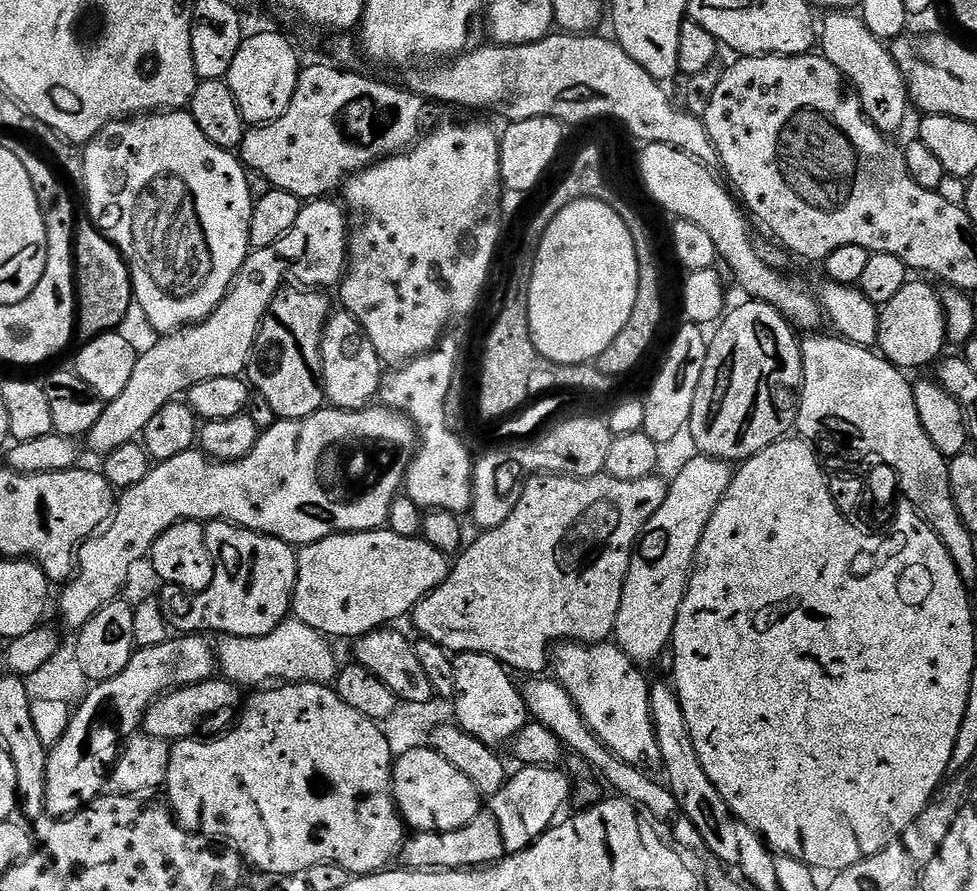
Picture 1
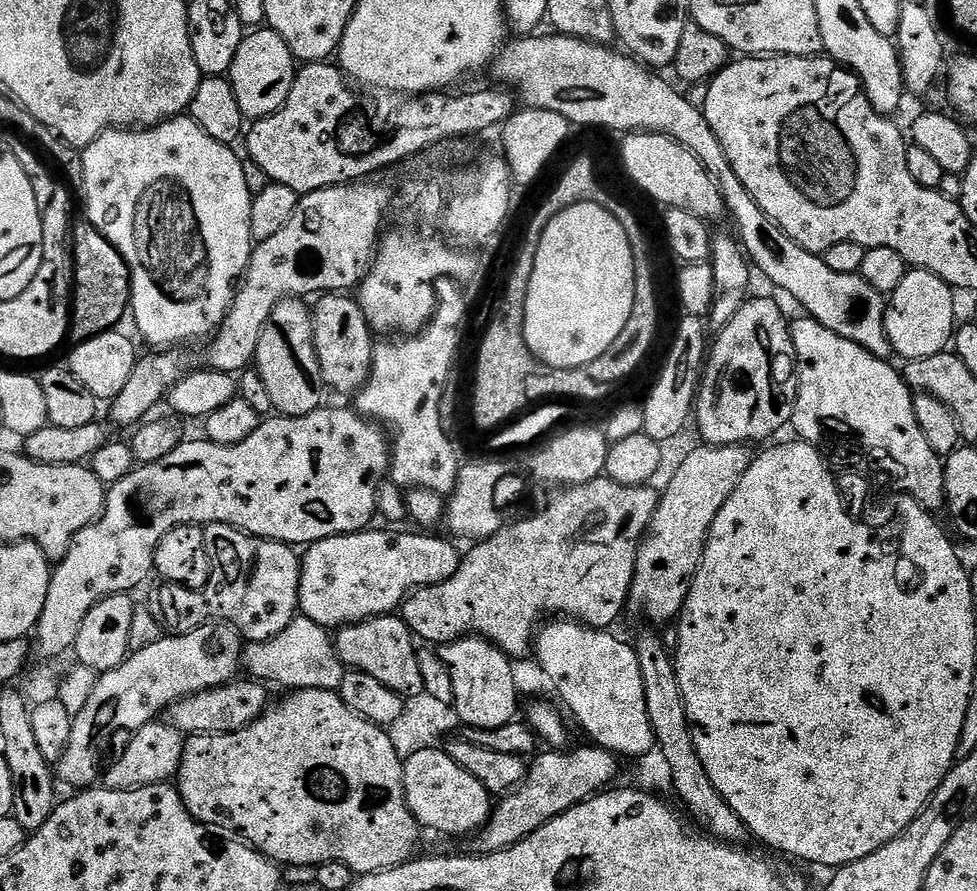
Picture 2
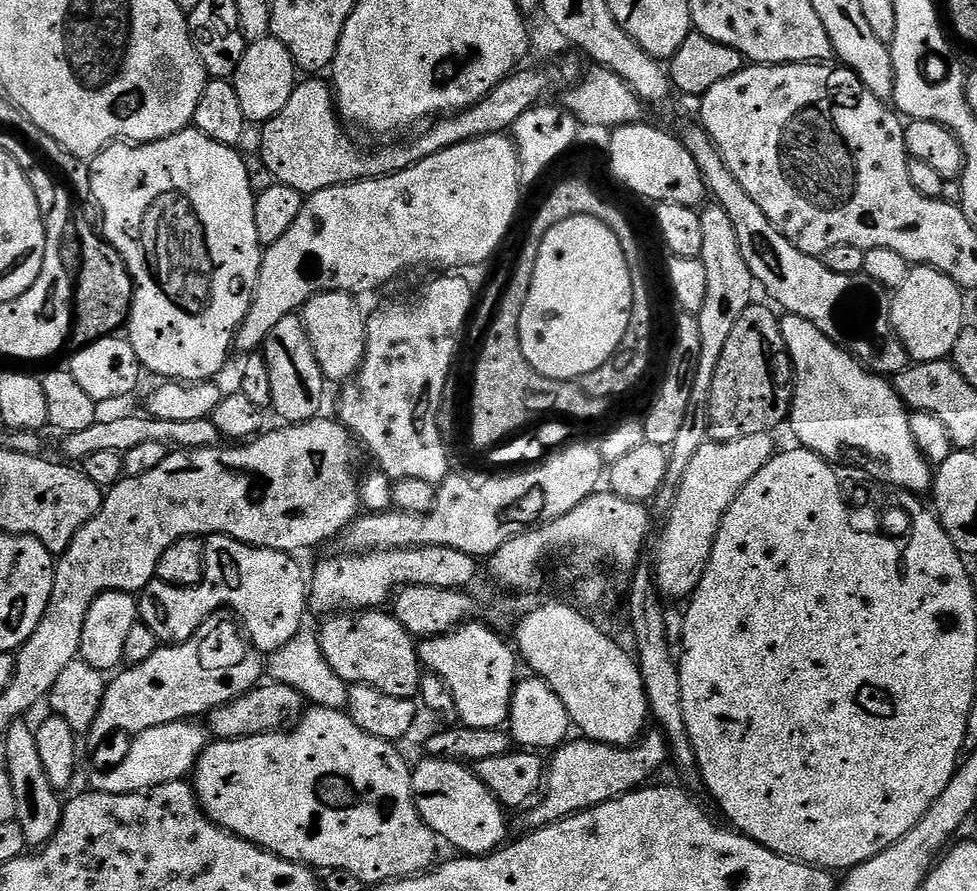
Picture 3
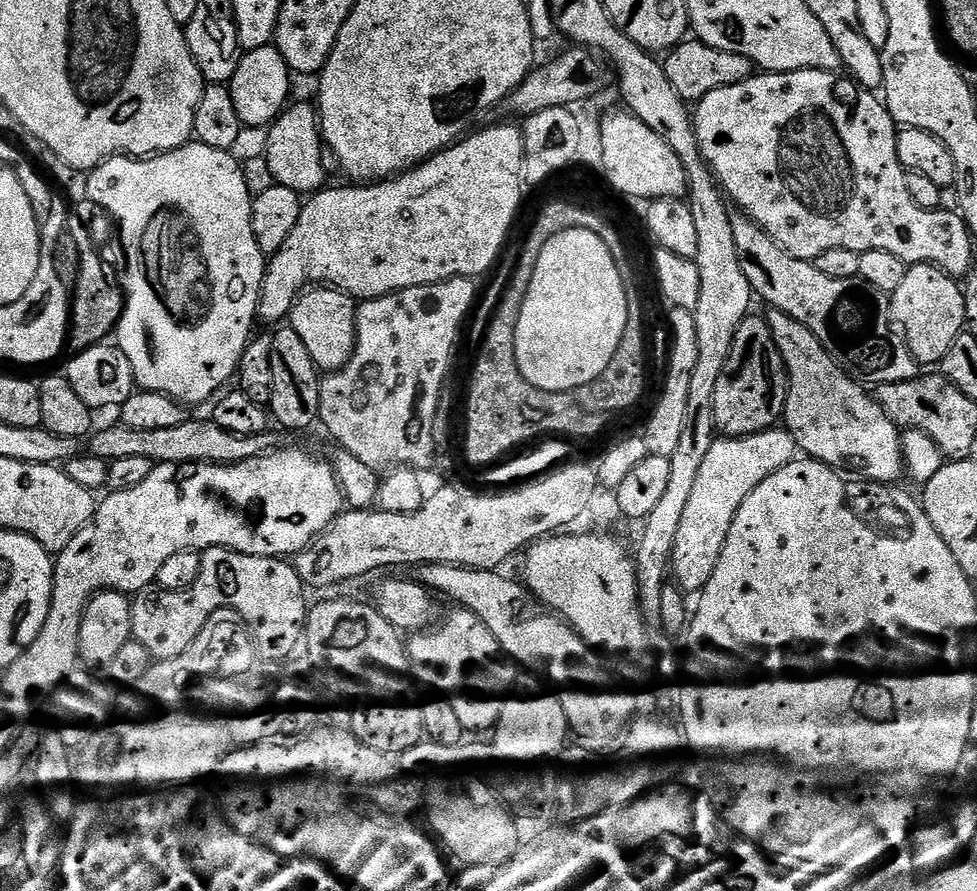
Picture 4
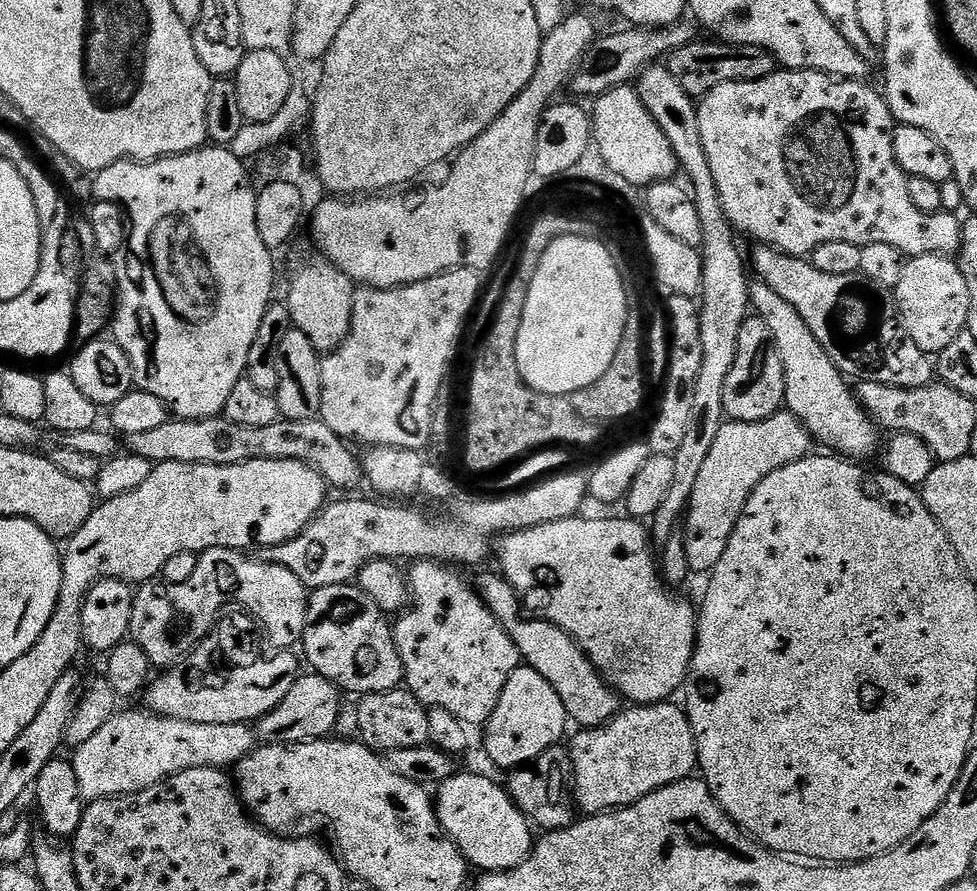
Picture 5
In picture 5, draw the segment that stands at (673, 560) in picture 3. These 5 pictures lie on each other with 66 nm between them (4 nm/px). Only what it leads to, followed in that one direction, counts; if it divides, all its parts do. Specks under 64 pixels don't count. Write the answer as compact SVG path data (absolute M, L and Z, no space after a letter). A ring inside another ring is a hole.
M787 410L775 412L770 418L758 422L734 420L725 422L720 427L718 438L714 438L714 447L710 449L710 455L706 457L706 462L698 474L698 482L694 482L694 494L690 498L686 511L688 529L683 529L682 532L686 542L688 567L693 573L711 573L712 569L716 567L716 563L722 558L730 534L734 530L738 518L743 514L746 502L758 486L758 482L762 482L762 478L774 474L774 470L778 470L782 466L790 466L809 455L808 444L810 445L810 437L804 429L804 423Z

